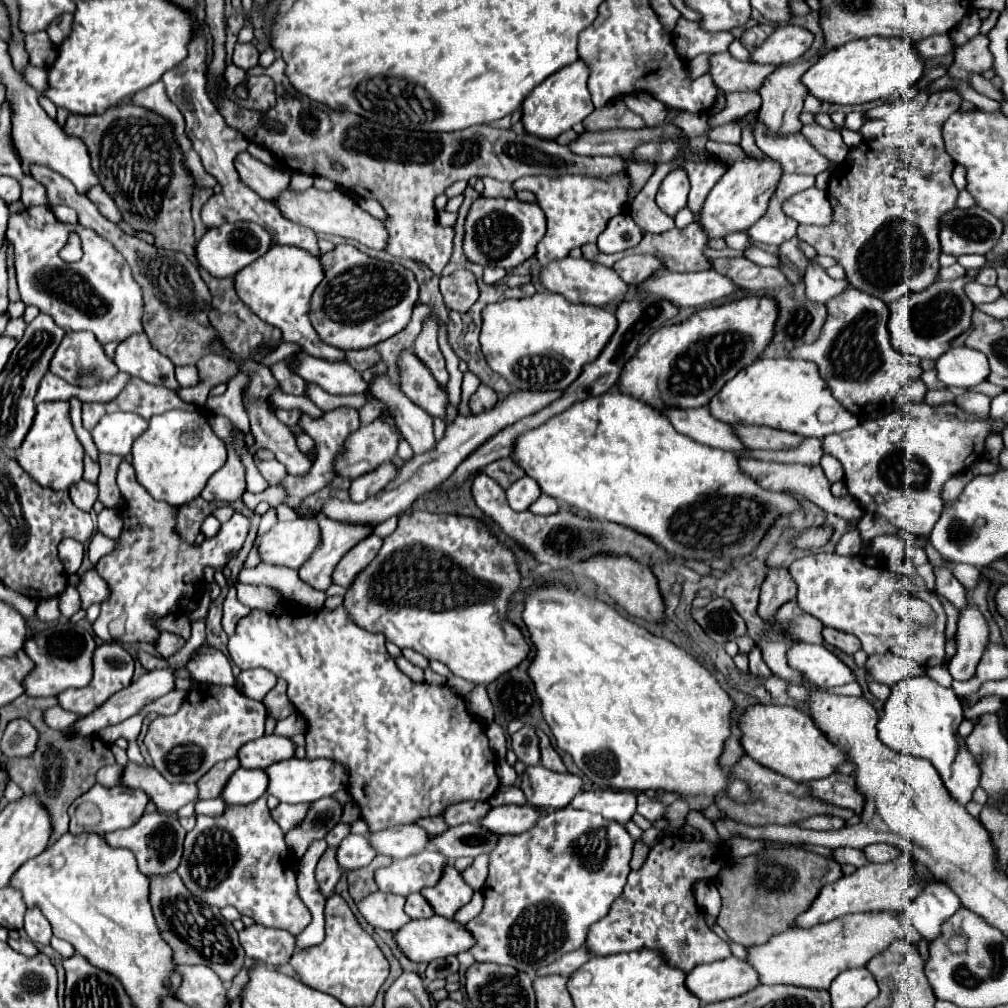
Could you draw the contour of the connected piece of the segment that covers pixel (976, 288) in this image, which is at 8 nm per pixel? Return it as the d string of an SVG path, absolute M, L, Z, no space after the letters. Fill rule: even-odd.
M968 282L964 286L966 296L972 300L972 304L982 304L982 302L994 302L1002 292L996 286L982 286L978 282Z

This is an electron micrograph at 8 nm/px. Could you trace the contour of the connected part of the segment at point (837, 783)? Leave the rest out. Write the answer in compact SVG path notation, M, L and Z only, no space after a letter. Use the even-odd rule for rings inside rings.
M836 772L834 776L828 776L826 780L816 780L814 784L810 784L810 788L812 788L812 794L818 794L824 802L850 808L856 812L856 816L864 812L866 798L858 790L854 776L844 776Z

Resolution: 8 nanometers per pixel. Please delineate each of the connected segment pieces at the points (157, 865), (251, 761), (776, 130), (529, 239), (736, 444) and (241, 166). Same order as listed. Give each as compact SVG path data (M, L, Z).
M152 812L144 814L134 826L126 830L116 830L104 836L104 840L112 848L128 848L134 852L138 860L138 870L152 878L152 876L166 876L170 872L176 872L180 858L182 858L182 842L184 842L186 830L180 826L176 814L164 814L164 812Z
M262 736L258 740L246 742L240 750L238 750L238 760L242 768L248 766L270 766L274 762L282 762L294 756L294 744L290 742L290 738L282 738L282 736Z
M812 58L810 62L802 62L802 64L786 64L786 66L776 66L776 70L772 74L768 74L760 86L760 96L762 96L762 108L758 112L758 120L762 124L766 124L766 132L770 132L770 136L790 136L790 134L798 134L802 130L802 122L800 122L800 112L802 112L802 102L806 98L806 90L802 88L800 76L802 72L806 72L806 68L810 68L810 64L814 64L818 58Z
M478 198L464 222L464 256L480 266L496 266L506 272L520 266L524 260L534 256L538 242L546 234L546 218L538 204L506 198Z
M708 406L702 408L692 408L692 410L678 410L678 408L668 408L662 410L662 414L666 414L670 418L670 422L674 424L674 428L686 436L690 436L692 440L706 444L710 448L718 448L718 450L728 450L732 454L736 454L738 458L742 458L742 454L748 452L746 444L740 440L740 436L734 432L734 428L730 424L724 424L716 418L712 418Z
M248 152L238 154L234 160L234 166L236 166L236 172L240 174L240 180L264 200L274 202L288 188L288 182L290 182L288 170L274 170L264 162L252 158Z

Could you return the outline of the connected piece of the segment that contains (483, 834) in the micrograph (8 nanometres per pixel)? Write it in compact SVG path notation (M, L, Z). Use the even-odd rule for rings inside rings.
M460 824L458 828L448 828L444 834L434 836L432 844L448 860L456 860L460 856L476 858L480 854L490 854L496 848L498 838L498 834L480 824Z

